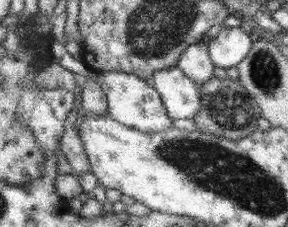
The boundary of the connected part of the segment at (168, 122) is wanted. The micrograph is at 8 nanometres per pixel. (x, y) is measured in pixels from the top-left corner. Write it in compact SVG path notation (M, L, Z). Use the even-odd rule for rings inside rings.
M56 39L50 40L51 52L53 53L53 61L65 65L68 69L82 74L87 79L97 81L102 89L107 93L108 98L108 113L120 123L128 127L136 128L137 130L146 133L158 133L170 129L174 123L168 115L167 107L164 105L162 95L153 86L150 80L144 79L139 75L129 74L121 71L101 71L93 70L84 59L76 59L66 49L66 46L59 43Z

